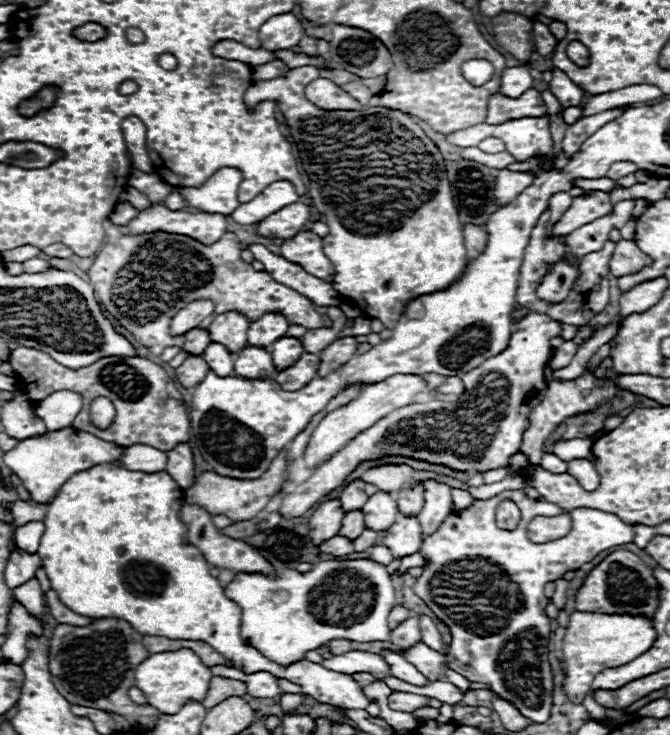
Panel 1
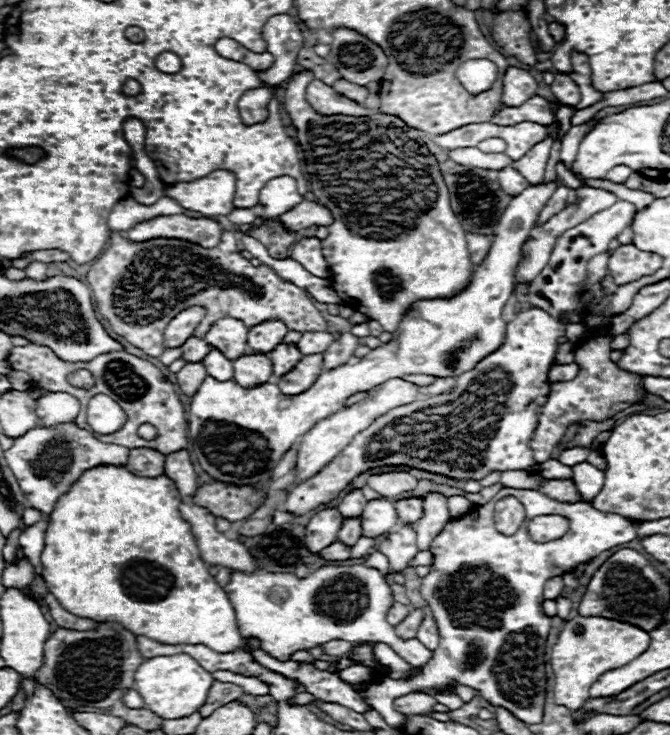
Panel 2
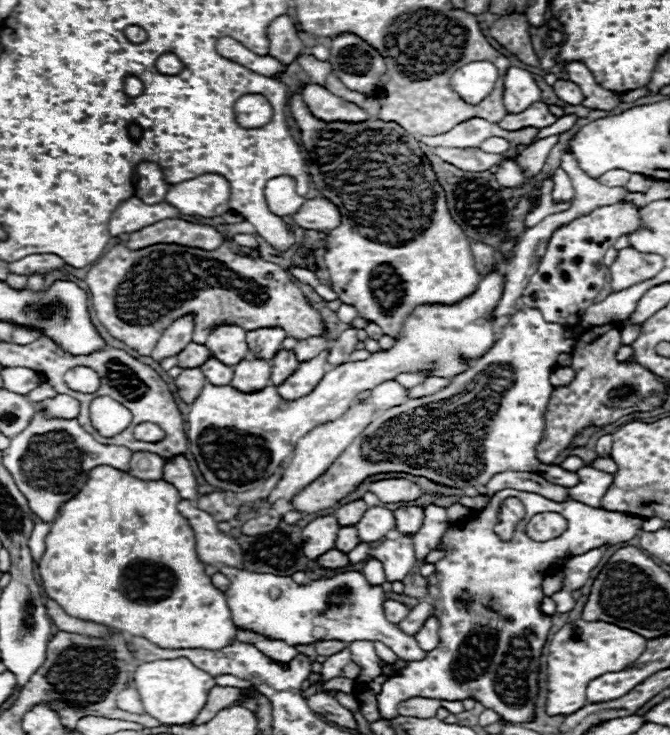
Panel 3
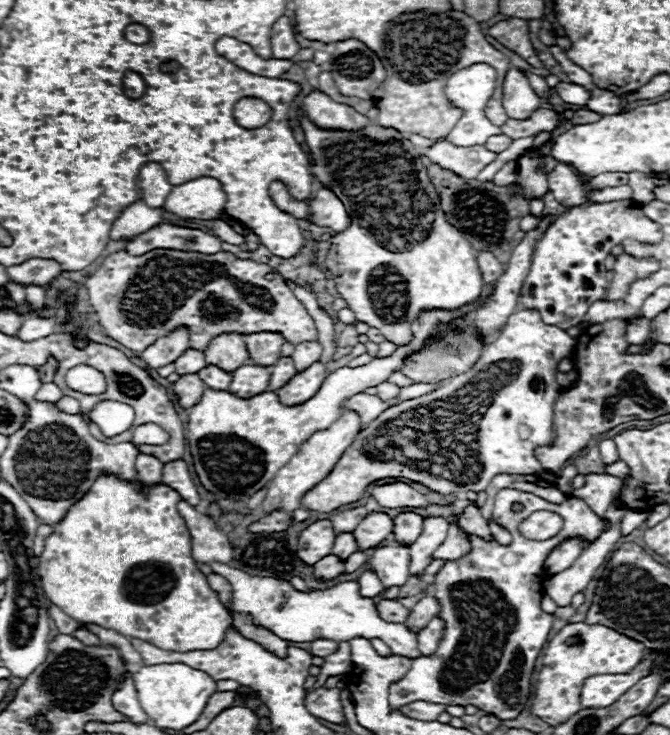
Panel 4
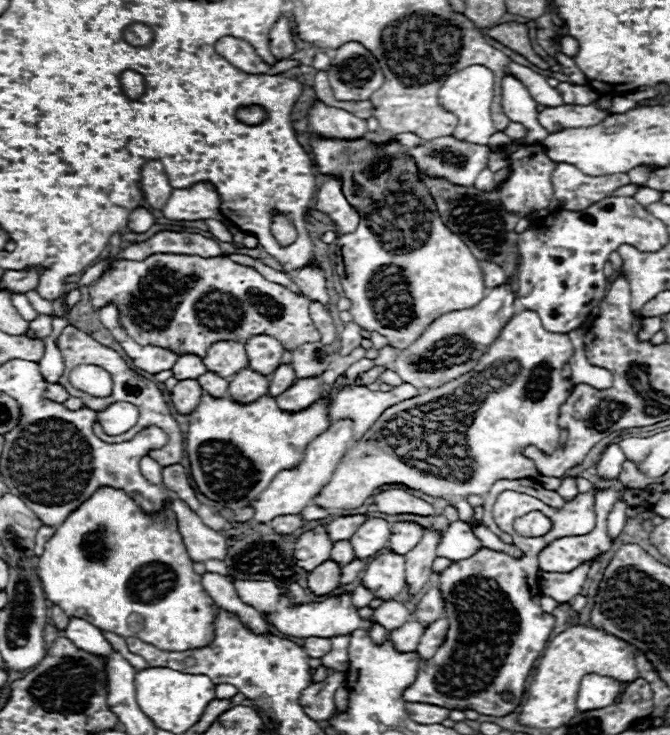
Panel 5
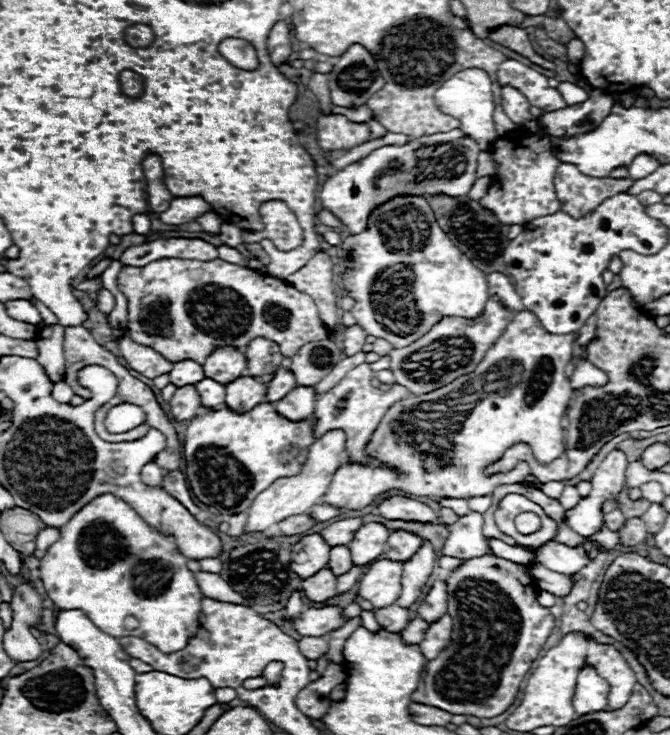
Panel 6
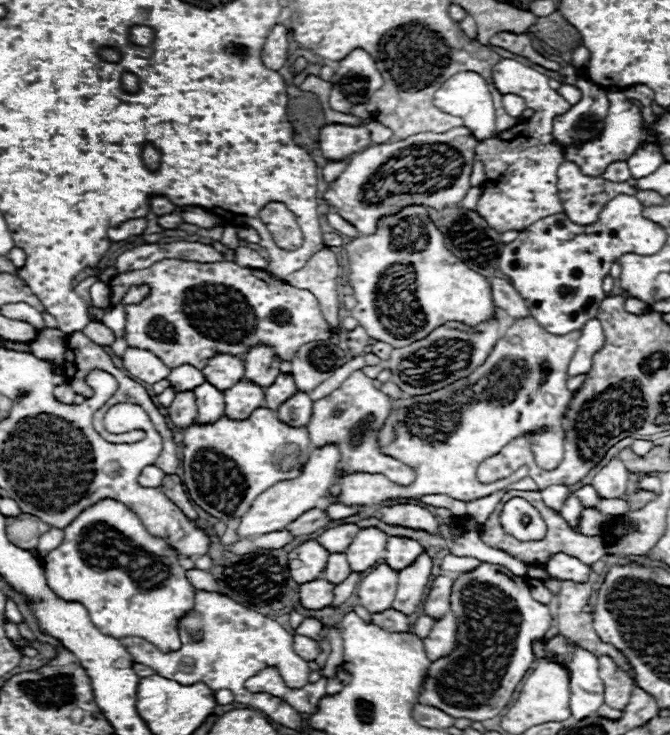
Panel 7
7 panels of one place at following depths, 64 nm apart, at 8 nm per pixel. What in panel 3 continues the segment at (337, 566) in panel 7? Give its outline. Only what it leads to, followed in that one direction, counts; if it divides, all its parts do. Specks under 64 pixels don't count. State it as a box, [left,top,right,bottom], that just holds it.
[336,526,360,552]

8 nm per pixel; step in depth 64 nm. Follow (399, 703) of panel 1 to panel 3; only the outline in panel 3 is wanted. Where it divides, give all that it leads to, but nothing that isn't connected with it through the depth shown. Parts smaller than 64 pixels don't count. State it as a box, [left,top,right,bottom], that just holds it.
[398,698,440,718]

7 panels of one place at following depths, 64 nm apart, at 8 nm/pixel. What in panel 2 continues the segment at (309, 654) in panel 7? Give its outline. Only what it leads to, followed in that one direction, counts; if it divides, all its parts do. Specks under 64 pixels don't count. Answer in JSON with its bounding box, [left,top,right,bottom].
[322,640,352,656]

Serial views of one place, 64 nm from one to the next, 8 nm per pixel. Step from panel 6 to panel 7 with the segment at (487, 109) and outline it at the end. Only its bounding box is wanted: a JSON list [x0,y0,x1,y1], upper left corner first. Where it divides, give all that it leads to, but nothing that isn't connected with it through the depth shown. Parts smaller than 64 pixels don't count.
[434,72,496,140]

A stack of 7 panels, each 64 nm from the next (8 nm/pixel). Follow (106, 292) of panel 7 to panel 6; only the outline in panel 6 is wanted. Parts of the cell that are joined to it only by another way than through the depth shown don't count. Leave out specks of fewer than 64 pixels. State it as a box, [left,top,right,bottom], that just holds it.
[96,290,116,316]

